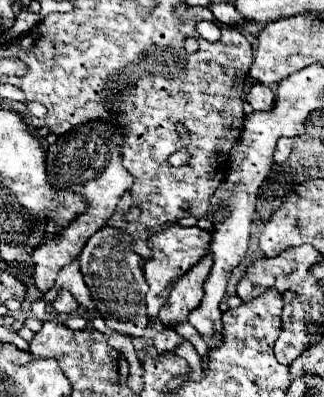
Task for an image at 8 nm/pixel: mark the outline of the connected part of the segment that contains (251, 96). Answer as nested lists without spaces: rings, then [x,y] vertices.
[[[252,84],[244,96],[254,110],[270,110],[274,106],[274,90],[266,84]]]

